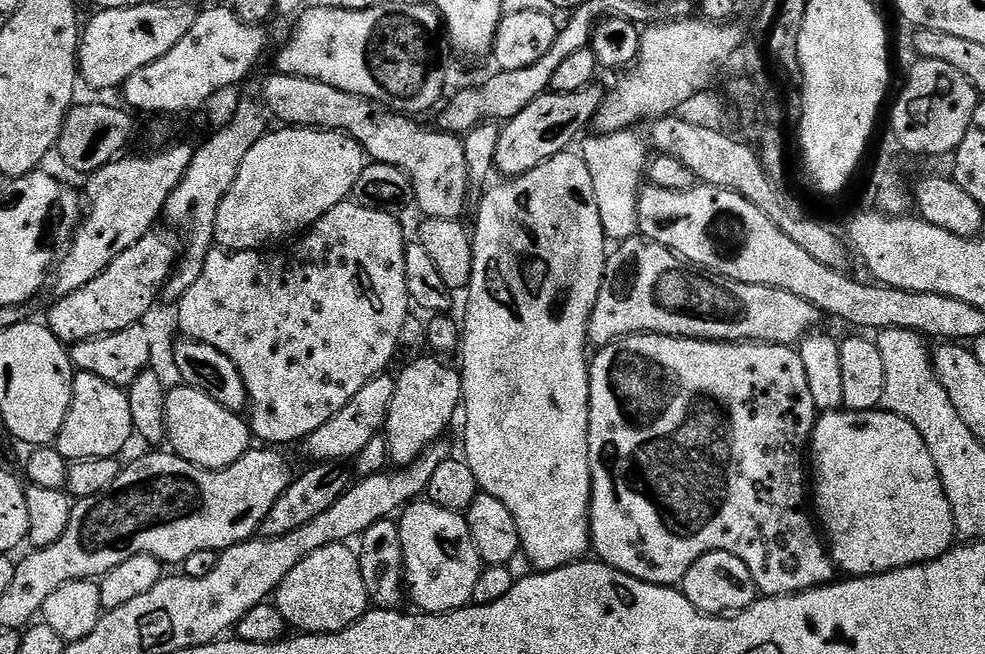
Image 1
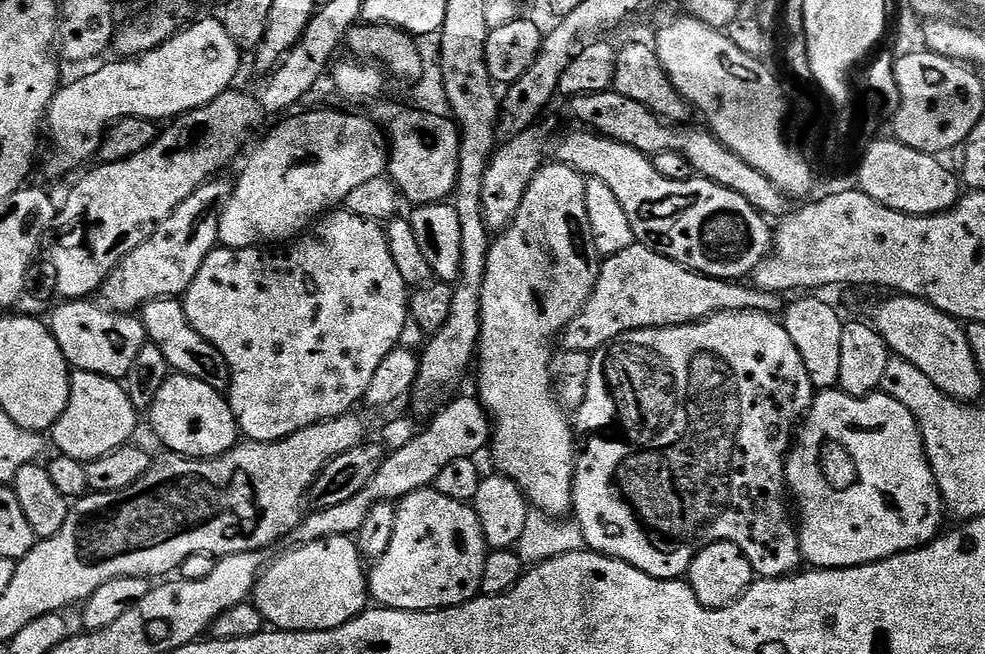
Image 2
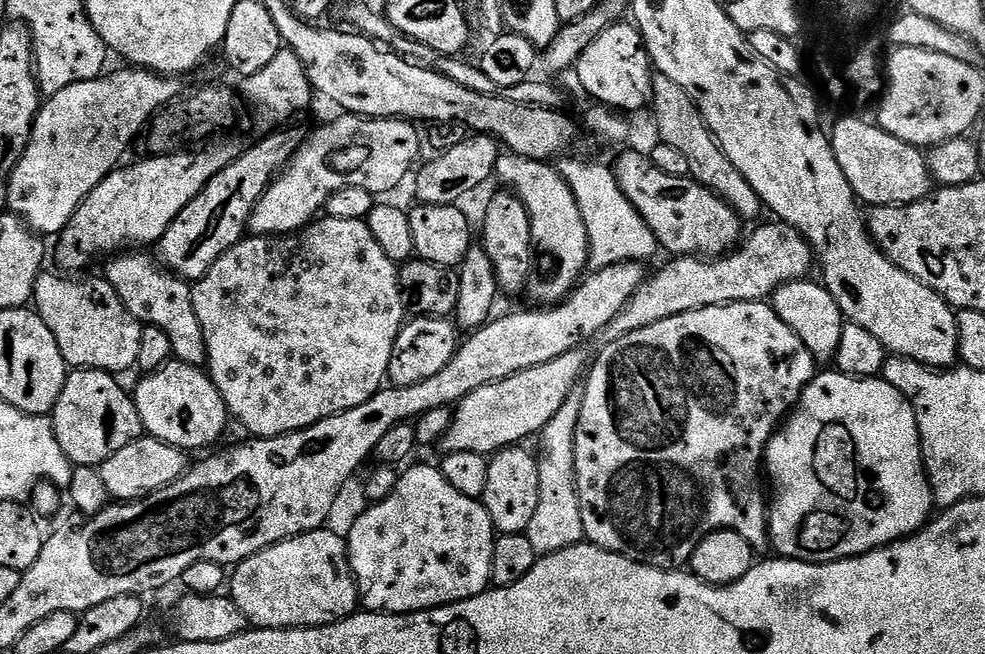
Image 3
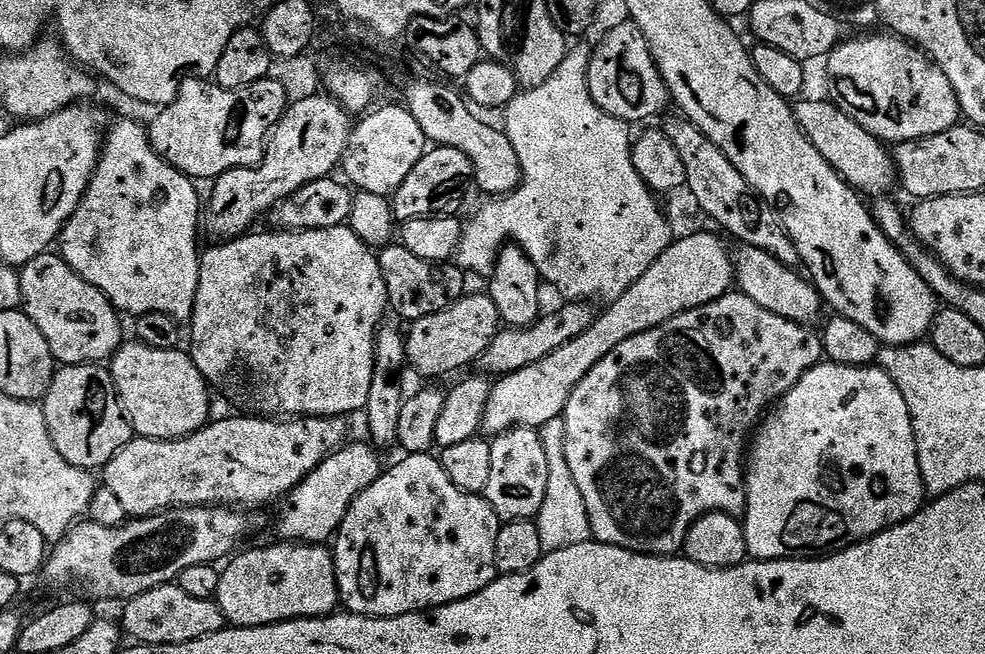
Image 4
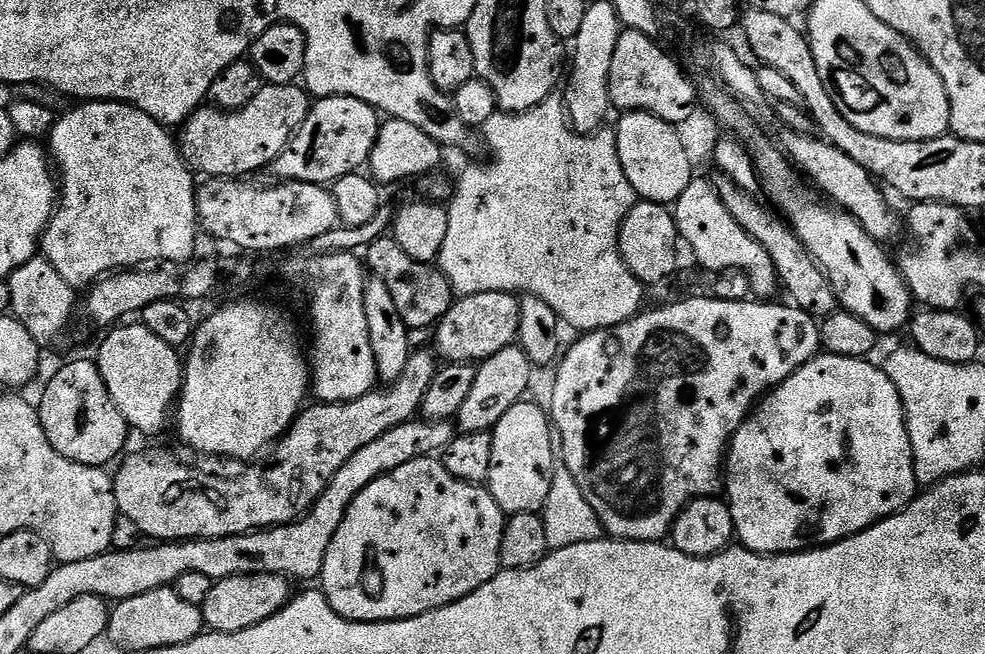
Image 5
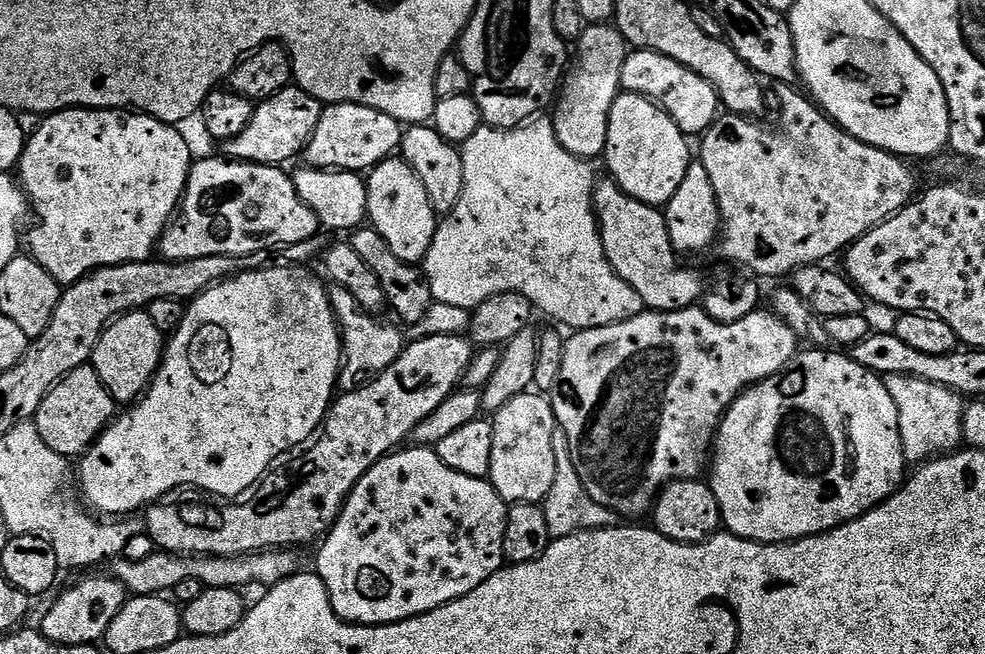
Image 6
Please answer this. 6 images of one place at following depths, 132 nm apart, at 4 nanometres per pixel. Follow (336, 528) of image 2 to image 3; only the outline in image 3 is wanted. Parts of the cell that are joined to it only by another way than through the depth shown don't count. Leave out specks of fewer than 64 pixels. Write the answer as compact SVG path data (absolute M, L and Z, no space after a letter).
M583 347L570 350L554 362L522 370L510 378L502 378L493 384L478 386L452 412L452 424L446 430L442 441L445 453L469 452L479 456L491 457L504 449L519 445L527 436L535 437L558 414L569 396L572 388L585 375L590 356Z

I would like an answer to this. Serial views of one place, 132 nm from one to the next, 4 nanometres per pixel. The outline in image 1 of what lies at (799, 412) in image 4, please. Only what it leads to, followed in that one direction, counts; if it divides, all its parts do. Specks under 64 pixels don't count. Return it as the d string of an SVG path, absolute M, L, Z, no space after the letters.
M883 410L823 413L810 441L810 480L816 483L815 515L826 537L826 547L837 569L849 577L877 576L895 568L925 564L954 546L956 523L938 466L922 434L898 414Z

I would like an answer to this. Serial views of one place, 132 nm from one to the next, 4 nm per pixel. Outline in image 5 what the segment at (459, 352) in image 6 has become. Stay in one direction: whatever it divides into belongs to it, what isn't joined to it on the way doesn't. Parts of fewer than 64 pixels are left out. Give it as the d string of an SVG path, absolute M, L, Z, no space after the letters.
M413 351L406 362L406 368L393 384L377 387L362 398L341 404L309 403L288 427L288 431L276 441L271 451L263 457L264 464L253 463L253 468L241 476L211 476L210 473L199 472L188 464L179 464L168 452L136 452L133 456L125 455L119 461L120 469L114 472L119 515L130 518L130 522L138 526L141 537L149 536L149 541L152 542L226 538L299 520L305 512L312 511L314 502L318 502L330 478L334 478L334 474L342 470L342 466L346 466L346 462L350 462L350 458L354 458L354 454L358 454L362 446L374 442L374 438L386 434L386 430L394 430L394 426L406 423L419 413L422 398L426 398L426 390L430 390L430 382L438 371L437 357L431 351L428 352Z

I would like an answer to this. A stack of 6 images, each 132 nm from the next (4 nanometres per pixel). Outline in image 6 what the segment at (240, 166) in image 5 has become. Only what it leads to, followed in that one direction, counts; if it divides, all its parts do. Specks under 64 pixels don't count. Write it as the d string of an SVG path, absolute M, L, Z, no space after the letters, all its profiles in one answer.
M298 86L283 88L278 94L259 101L253 107L250 126L246 126L246 130L242 130L242 134L238 134L236 138L223 141L223 155L233 160L244 160L248 164L287 165L287 160L292 160L295 156L297 159L303 153L304 149L308 147L314 130L318 130L318 118L322 118L324 109L325 105L321 104L318 98L306 94L306 90L302 90Z

